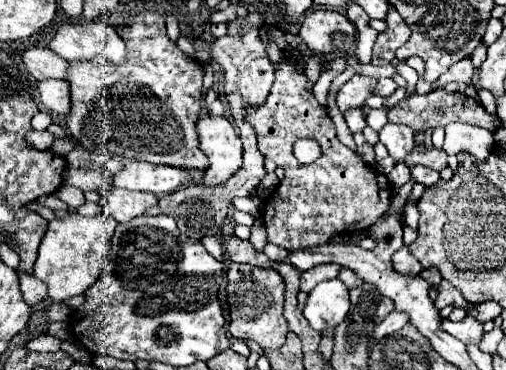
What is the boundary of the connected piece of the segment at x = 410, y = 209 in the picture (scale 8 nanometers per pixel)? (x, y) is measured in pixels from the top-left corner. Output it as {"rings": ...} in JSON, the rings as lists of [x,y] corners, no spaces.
{"rings":[[[406,203],[405,204],[405,222],[408,226],[410,226],[413,230],[418,229],[418,221],[420,217],[419,210],[417,209],[416,204]]]}

